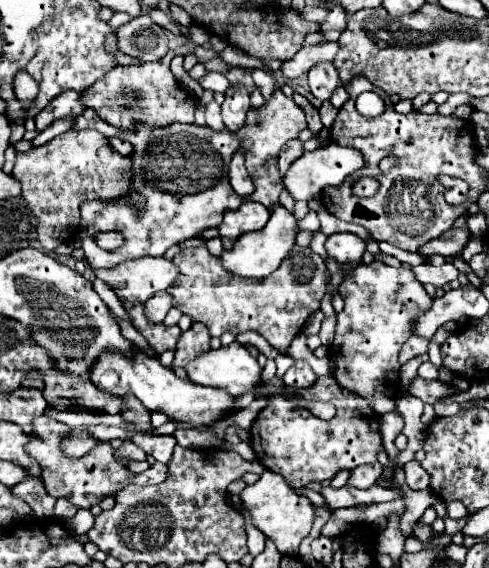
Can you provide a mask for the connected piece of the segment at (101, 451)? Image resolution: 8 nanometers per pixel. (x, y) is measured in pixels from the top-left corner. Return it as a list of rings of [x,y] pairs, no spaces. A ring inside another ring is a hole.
[[[44,415],[34,421],[32,433],[36,435],[36,439],[26,445],[26,453],[40,463],[42,481],[46,485],[46,491],[56,499],[58,497],[68,499],[78,509],[90,509],[92,505],[98,505],[104,497],[116,495],[122,487],[126,487],[130,483],[134,483],[134,485],[158,485],[160,481],[164,481],[168,477],[168,467],[164,463],[154,463],[144,473],[126,471],[126,467],[116,461],[114,447],[108,441],[98,441],[96,449],[92,449],[92,453],[86,453],[80,459],[70,459],[66,453],[60,451],[60,445],[68,433],[68,425],[54,421],[54,419],[46,419]]]

